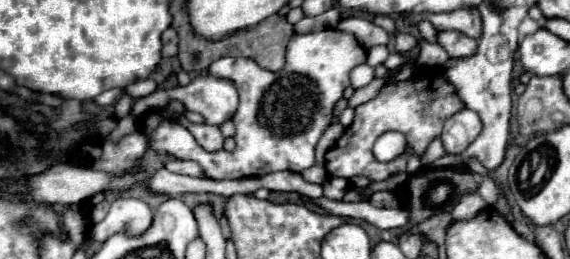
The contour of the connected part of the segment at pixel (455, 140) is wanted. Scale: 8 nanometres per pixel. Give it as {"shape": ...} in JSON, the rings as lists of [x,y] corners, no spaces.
{"shape":[[[462,109],[450,119],[446,119],[440,139],[448,153],[462,153],[478,137],[480,131],[482,131],[480,117],[470,109]]]}

